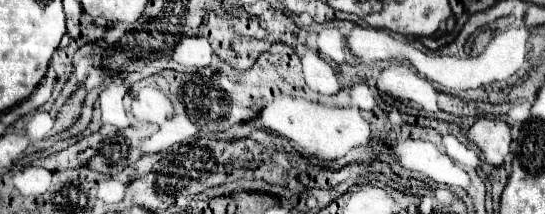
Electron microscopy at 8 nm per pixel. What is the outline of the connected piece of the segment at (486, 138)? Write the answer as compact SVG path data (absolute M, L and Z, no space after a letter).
M478 118L468 130L466 138L482 152L484 162L492 166L502 166L510 152L510 126L502 120Z

